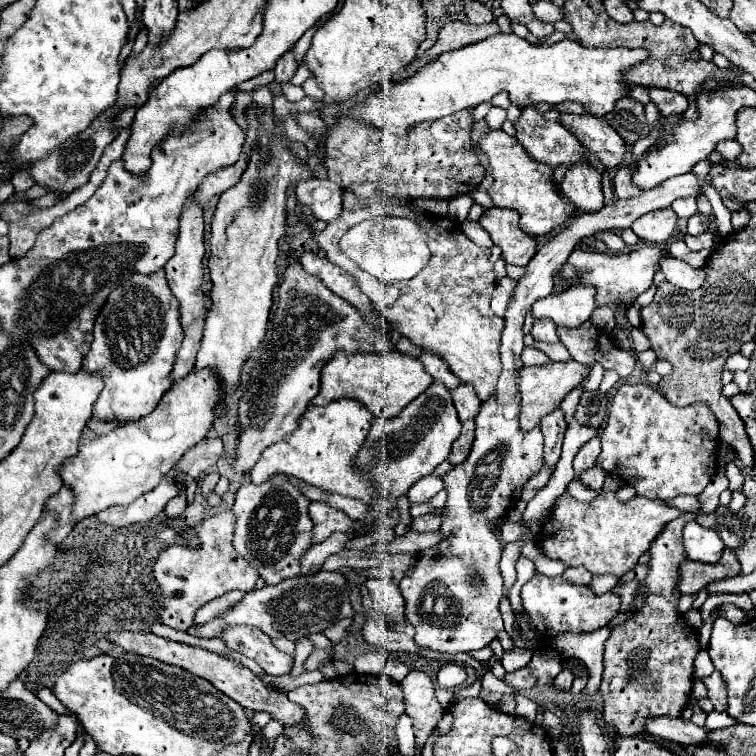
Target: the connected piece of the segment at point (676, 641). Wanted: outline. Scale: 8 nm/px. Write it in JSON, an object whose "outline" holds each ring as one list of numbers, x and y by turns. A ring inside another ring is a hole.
{"outline":[[681,516,671,520,661,534,653,540,651,552,651,572,647,576,649,596,641,610,635,612,633,620,611,630,609,640,605,642,605,670,601,682,604,722,613,723,622,737,643,733,645,716,649,714,667,714,679,716,685,704,689,702,693,686,693,658,701,650,695,630,685,626,681,614,677,614,677,570,679,562,685,560,681,548,681,530,687,520],[671,568,675,578,671,582]]}

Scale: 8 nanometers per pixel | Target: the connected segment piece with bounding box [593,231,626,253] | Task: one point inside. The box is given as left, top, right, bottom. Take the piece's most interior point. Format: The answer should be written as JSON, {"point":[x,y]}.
{"point":[615,243]}

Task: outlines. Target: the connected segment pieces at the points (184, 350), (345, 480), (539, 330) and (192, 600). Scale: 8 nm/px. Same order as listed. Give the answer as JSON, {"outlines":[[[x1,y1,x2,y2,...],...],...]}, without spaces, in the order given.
{"outlines":[[[197,320,193,326,187,328,185,332,185,340,177,352,177,362,175,362,175,368,171,372,171,378,173,378,173,384,177,384,179,380,183,380,191,370,193,370,193,364,195,364,195,356,199,352,199,346,201,346,201,334,203,334,203,320]],[[345,398,327,406,307,408,307,412,301,416,299,428,277,444,269,446,259,462,251,468,249,478,253,484,261,484,271,474,285,472,323,492,357,498,369,506,375,500,375,488,371,478,355,464,355,458,371,430,371,422,373,414,357,400]],[[535,320,533,330,531,330,533,338,537,342,545,342,545,344,557,344,559,336,557,336,557,326,551,320]],[[225,510,201,522,201,528,199,528,201,548,199,550,189,550,185,546,175,544,159,552,153,564,153,578,159,584,159,590,163,596,161,610,159,610,161,624,167,624,175,630,187,630,195,620,195,612,203,604,231,590,249,592,255,588,255,580,259,574,233,548,233,530,235,530,235,514,231,510]]]}

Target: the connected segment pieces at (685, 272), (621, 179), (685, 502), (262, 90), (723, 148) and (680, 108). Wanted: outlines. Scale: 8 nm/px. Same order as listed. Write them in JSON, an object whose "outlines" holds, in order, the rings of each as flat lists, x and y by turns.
{"outlines":[[[671,256,661,260,661,271,665,275,665,279,673,286,679,286,685,290,695,290,695,288,703,286,703,282,705,282,703,268,693,268]],[[625,168,617,170,613,182,615,182,615,196,617,198,633,198,633,196,641,196,641,192,643,192,641,188,639,190,635,188,635,184]],[[677,496,677,498,669,500,667,504,681,512,695,512,699,508,699,500,695,496]],[[257,86,257,88,253,90,253,100,255,100,259,106,271,108,271,106,269,106,269,104,271,104,271,92,269,92,269,88,267,88,267,86]],[[723,140,721,144,717,144,717,152,727,160,735,160,735,156,741,152,741,146,735,140]],[[651,88,649,90,649,96,651,96,651,102,655,102,655,106,659,108,659,112,663,116,669,116,669,114,683,114,689,106,689,100,687,96,679,94,679,92,673,92,673,90,663,90,663,88]]]}

